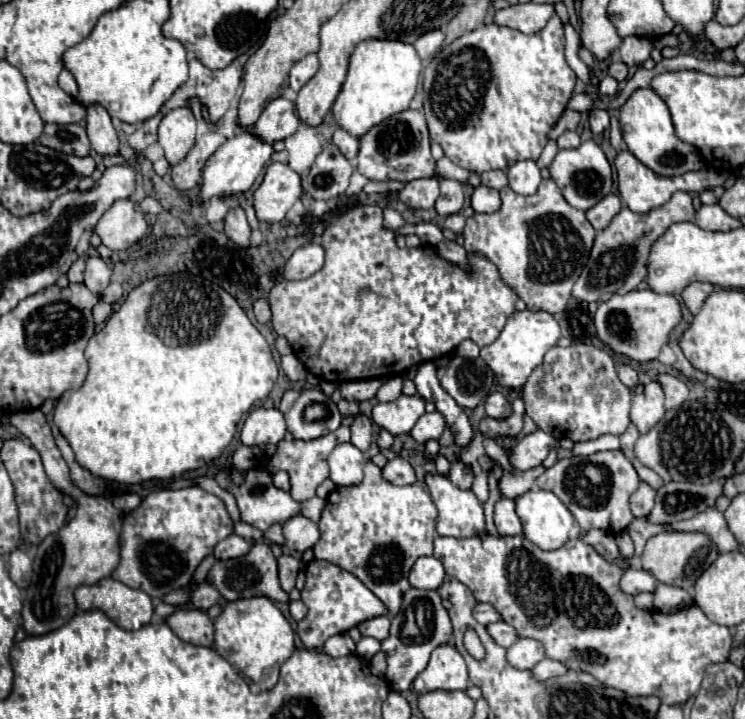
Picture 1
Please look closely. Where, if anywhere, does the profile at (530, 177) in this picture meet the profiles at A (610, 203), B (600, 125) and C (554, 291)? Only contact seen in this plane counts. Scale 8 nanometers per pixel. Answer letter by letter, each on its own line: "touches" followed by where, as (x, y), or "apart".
A: apart
B: apart
C: touches (524, 194)

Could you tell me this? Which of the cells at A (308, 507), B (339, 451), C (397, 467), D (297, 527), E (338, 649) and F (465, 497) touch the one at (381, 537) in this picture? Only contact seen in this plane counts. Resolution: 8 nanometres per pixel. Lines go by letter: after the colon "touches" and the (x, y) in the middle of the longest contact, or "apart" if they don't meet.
A: touches (321, 511)
B: touches (361, 479)
C: touches (395, 484)
D: touches (319, 536)
E: apart
F: touches (436, 509)

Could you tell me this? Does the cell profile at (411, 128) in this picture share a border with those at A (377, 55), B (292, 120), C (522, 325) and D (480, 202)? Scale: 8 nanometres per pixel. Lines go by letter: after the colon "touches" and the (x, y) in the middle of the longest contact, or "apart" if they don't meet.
A: touches (383, 121)
B: apart
C: apart
D: apart

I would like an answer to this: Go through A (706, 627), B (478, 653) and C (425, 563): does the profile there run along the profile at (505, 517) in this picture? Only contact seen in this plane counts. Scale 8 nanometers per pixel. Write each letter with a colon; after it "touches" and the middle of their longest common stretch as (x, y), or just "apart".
A: touches (511, 536)
B: apart
C: apart

